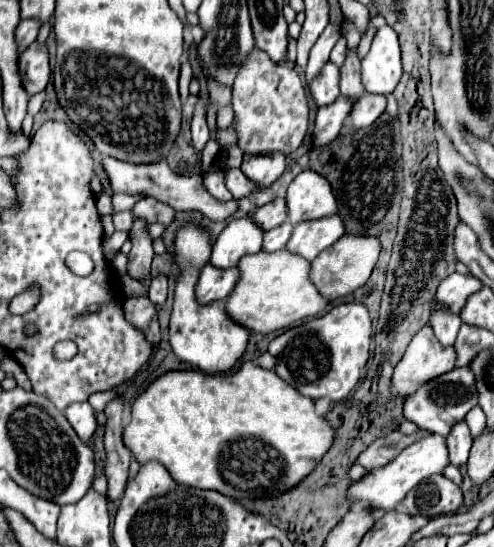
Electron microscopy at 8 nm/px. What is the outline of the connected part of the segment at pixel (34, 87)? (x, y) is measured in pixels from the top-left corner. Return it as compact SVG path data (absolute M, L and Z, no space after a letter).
M30 44L18 56L18 70L22 76L22 86L28 96L34 96L46 88L50 82L50 64L46 44Z

